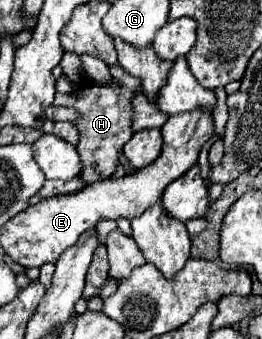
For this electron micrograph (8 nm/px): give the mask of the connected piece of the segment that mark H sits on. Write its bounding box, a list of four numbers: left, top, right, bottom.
[54,64,142,184]

